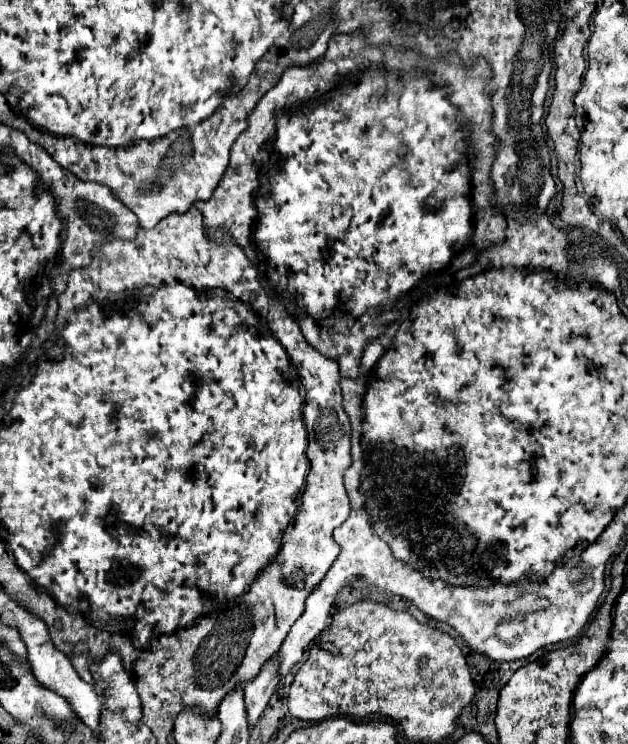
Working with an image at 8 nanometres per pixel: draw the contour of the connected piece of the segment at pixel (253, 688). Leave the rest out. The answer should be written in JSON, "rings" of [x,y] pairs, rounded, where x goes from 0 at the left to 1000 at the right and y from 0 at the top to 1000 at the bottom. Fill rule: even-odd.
{"rings":[[[427,887],[420,892],[420,898],[414,901],[414,906],[398,919],[389,922],[389,949],[392,949],[395,976],[398,978],[404,978],[404,973],[411,970],[411,965],[424,954],[427,941],[436,933],[439,919],[443,919],[439,892],[433,887]]]}

